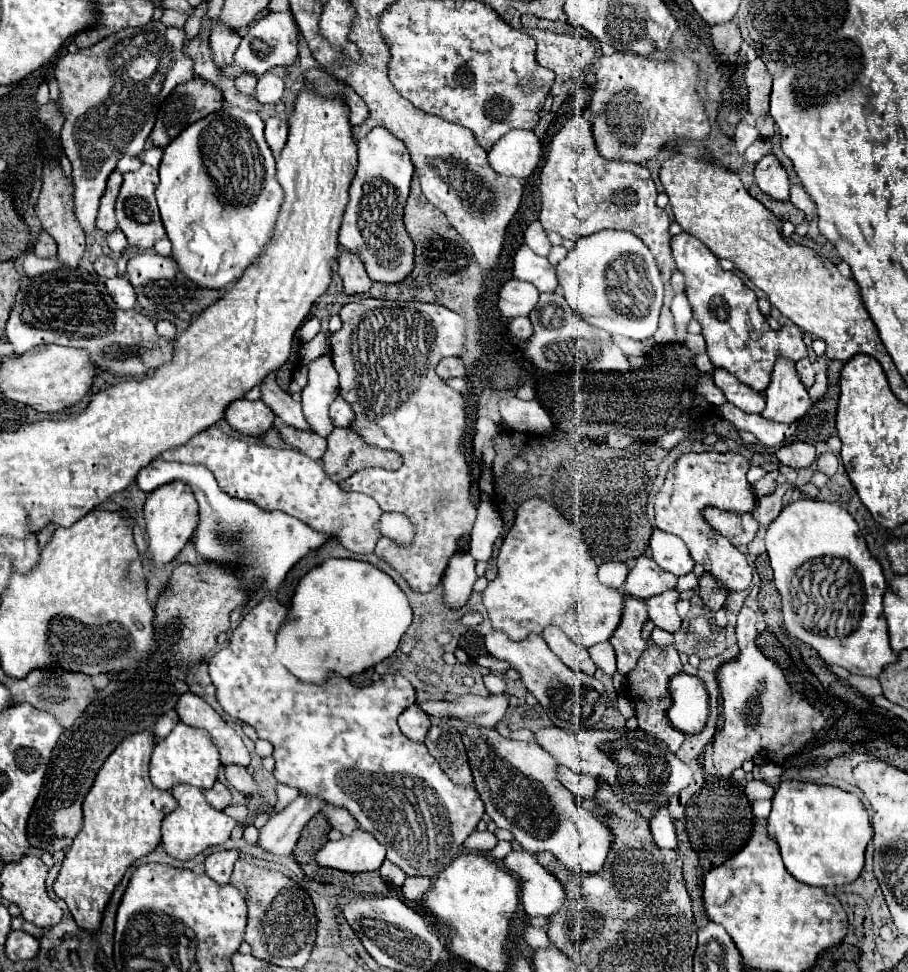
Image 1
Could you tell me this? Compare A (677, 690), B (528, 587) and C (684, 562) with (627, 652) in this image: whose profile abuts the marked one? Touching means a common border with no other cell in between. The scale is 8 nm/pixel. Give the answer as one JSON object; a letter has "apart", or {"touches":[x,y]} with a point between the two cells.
{"A":"apart","B":{"touches":[621,618]},"C":"apart"}

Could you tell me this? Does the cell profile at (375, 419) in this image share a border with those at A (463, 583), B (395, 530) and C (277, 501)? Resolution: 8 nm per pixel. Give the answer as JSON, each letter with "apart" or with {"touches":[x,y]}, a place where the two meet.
{"A":{"touches":[446,567]},"B":{"touches":[409,520]},"C":{"touches":[364,493]}}

